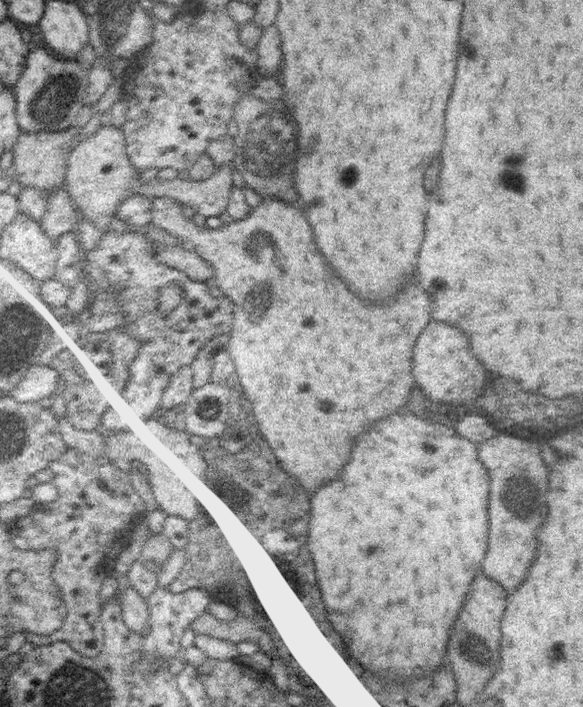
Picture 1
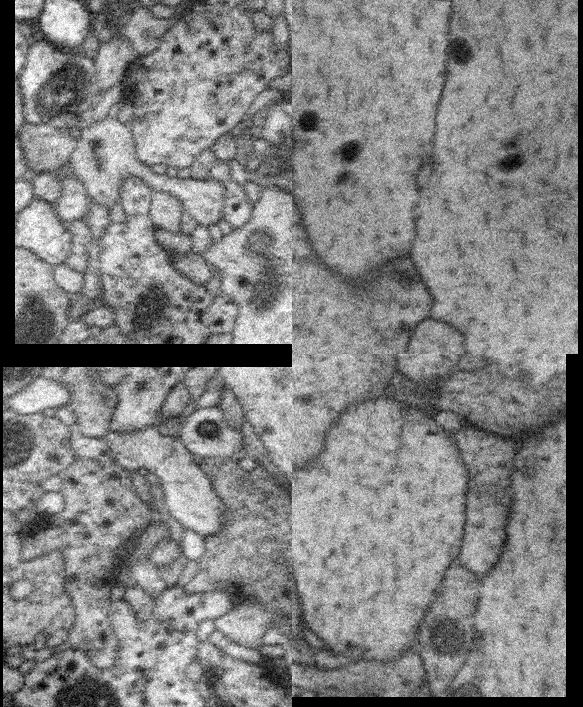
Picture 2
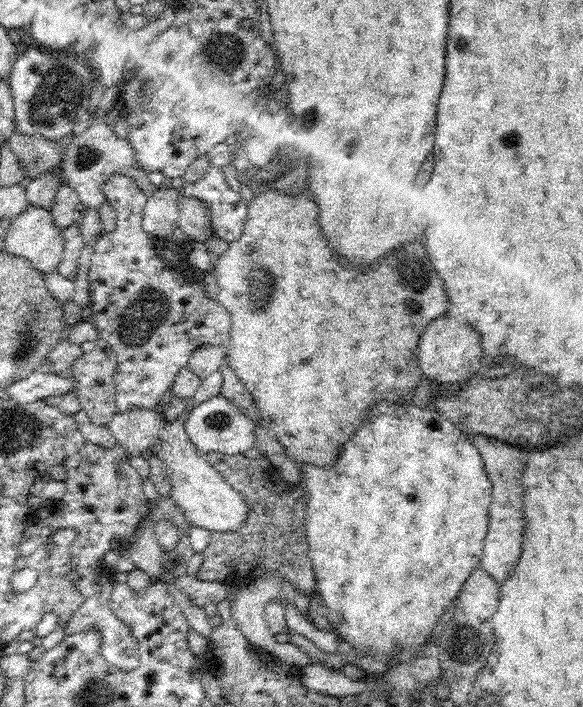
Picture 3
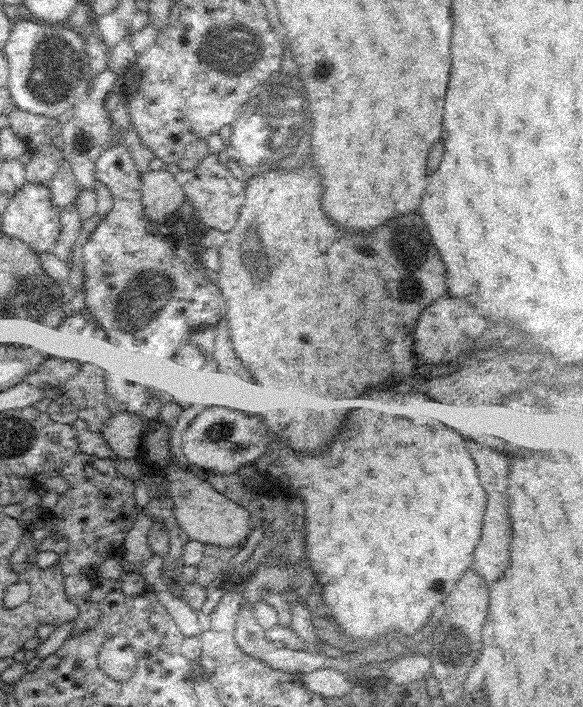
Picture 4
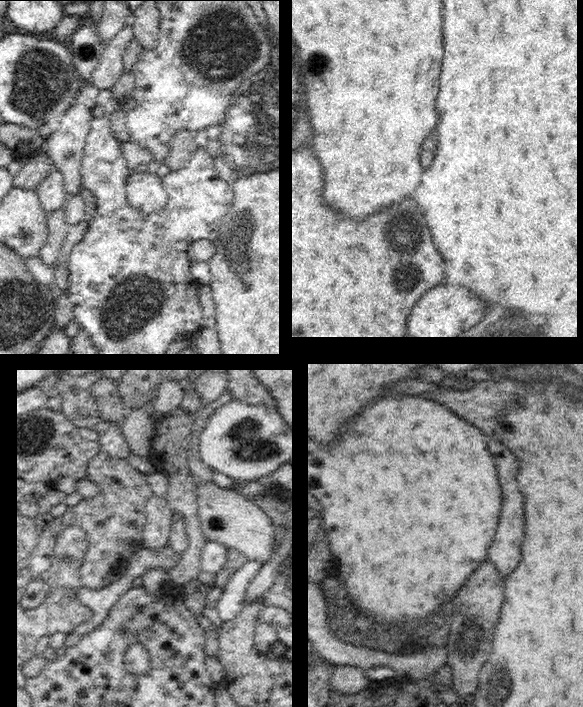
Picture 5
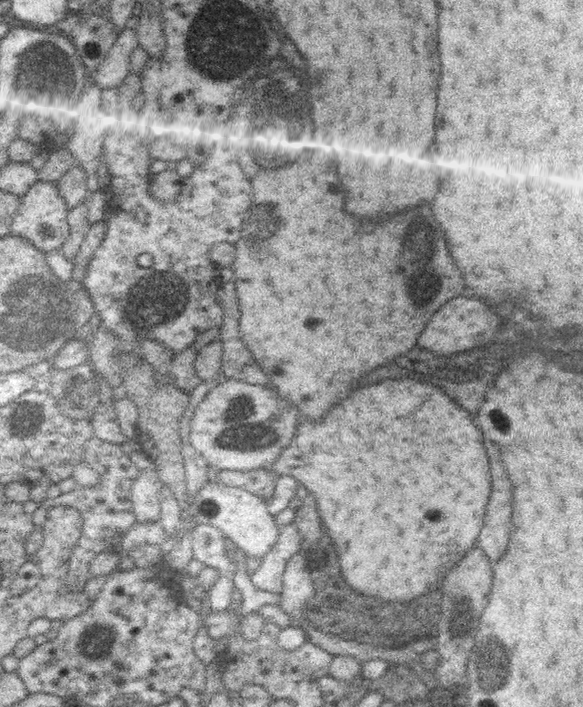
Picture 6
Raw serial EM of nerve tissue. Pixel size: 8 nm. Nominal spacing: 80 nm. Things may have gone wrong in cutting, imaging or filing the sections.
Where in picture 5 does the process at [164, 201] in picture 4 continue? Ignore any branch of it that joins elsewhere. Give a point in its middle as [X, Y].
[145, 191]

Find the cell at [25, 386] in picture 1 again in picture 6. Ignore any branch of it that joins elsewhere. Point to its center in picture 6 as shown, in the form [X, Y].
[4, 387]

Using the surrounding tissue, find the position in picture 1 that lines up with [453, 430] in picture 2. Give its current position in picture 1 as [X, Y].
[477, 434]

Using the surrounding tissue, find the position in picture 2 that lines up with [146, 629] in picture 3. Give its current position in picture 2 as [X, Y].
[144, 639]

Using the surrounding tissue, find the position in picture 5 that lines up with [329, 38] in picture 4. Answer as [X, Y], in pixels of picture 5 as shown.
[322, 33]

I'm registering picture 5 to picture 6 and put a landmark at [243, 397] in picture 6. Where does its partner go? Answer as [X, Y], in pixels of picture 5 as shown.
[252, 412]

